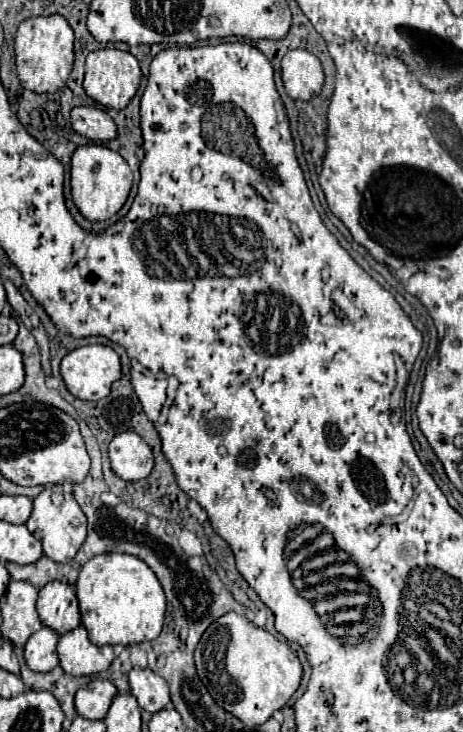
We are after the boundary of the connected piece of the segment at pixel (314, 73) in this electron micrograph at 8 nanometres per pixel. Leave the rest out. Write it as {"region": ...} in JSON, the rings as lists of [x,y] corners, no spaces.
{"region":[[[295,49],[281,59],[281,79],[291,99],[309,101],[321,91],[325,75],[315,55],[305,49]]]}

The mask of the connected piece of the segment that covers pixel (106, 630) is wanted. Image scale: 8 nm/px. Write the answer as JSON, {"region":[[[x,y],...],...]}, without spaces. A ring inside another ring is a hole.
{"region":[[[103,553],[81,567],[77,579],[81,621],[93,645],[133,645],[159,637],[165,617],[165,593],[155,573],[127,553]]]}

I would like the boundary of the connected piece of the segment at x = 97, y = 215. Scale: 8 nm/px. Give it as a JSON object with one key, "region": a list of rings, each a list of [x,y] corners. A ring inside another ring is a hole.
{"region":[[[95,143],[81,145],[71,157],[71,195],[73,203],[89,221],[105,221],[113,217],[127,201],[131,191],[131,169],[127,161],[113,149]]]}

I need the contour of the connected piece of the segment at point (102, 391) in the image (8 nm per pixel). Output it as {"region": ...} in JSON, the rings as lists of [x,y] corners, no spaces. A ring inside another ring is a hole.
{"region":[[[107,345],[79,347],[79,349],[75,349],[75,351],[71,351],[69,355],[63,357],[61,375],[63,375],[63,381],[65,381],[65,385],[67,385],[67,389],[69,389],[69,393],[73,397],[85,399],[85,401],[103,399],[103,397],[107,397],[111,393],[111,385],[121,379],[119,355]]]}

